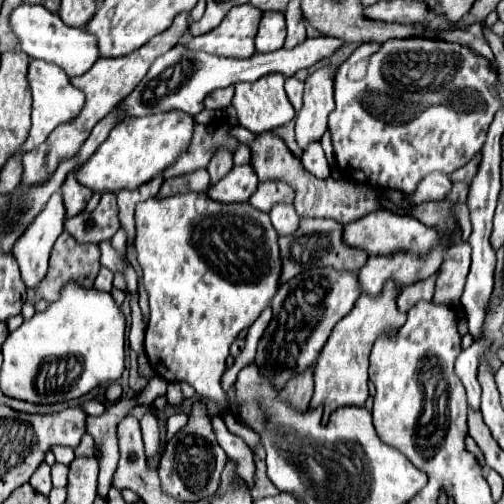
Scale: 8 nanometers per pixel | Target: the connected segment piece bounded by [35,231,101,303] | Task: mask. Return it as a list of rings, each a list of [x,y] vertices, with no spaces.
[[[63,231],[53,245],[49,271],[35,287],[35,297],[45,299],[47,303],[55,301],[67,279],[75,279],[77,283],[91,287],[99,269],[99,247],[91,243],[83,247],[83,243],[77,243],[69,231]]]

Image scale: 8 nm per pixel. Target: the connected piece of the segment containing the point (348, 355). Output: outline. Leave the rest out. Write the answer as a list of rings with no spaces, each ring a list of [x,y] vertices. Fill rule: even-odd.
[[[391,287],[383,291],[383,299],[367,299],[367,295],[361,295],[355,307],[333,327],[315,363],[315,393],[309,403],[309,409],[315,409],[319,405],[325,405],[329,409],[333,407],[331,401],[337,401],[337,397],[341,399],[339,403],[341,407],[345,405],[363,407],[365,405],[369,397],[369,389],[367,389],[369,373],[367,371],[369,371],[371,347],[381,335],[395,333],[395,329],[399,329],[407,319],[403,313],[397,311],[395,295],[399,295],[399,291],[391,291]]]

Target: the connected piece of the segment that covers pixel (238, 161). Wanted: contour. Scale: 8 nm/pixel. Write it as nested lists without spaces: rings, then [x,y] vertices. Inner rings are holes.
[[[239,143],[237,151],[233,154],[234,165],[239,166],[249,163],[251,159],[251,151],[246,144]]]

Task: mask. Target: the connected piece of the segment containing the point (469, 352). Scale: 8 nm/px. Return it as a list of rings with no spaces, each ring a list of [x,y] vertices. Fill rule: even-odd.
[[[491,337],[475,341],[469,349],[463,349],[455,361],[455,373],[459,373],[459,379],[467,389],[469,407],[475,407],[475,409],[479,409],[479,401],[481,401],[481,383],[477,379],[479,357],[485,353],[489,345],[491,345]]]

